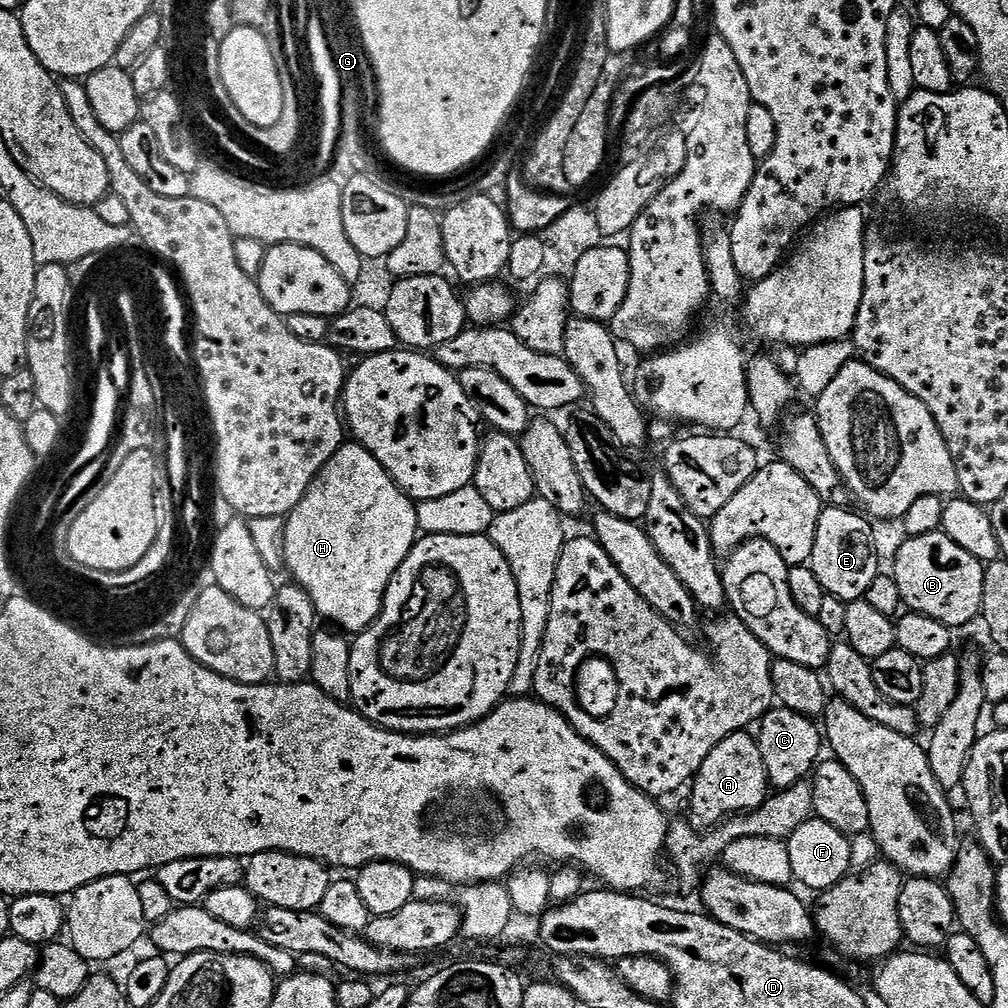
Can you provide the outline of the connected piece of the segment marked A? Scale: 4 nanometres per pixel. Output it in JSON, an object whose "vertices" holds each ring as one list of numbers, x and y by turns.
{"vertices":[[748,730,731,732,726,739,718,742,691,781,692,812,701,825,715,826,733,812,749,812,764,803,769,795,768,771,762,762,760,742,750,733]]}

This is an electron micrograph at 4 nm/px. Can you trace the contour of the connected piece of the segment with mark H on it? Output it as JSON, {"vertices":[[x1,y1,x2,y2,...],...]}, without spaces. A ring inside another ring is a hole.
{"vertices":[[348,442,339,448,313,480,304,501,287,517,292,528,282,528,284,560,292,571,291,579,312,599,317,613,332,623,329,625,345,633,359,634,376,621,392,575,418,539,416,510,417,505,404,489,396,485,391,474,358,442]]}

